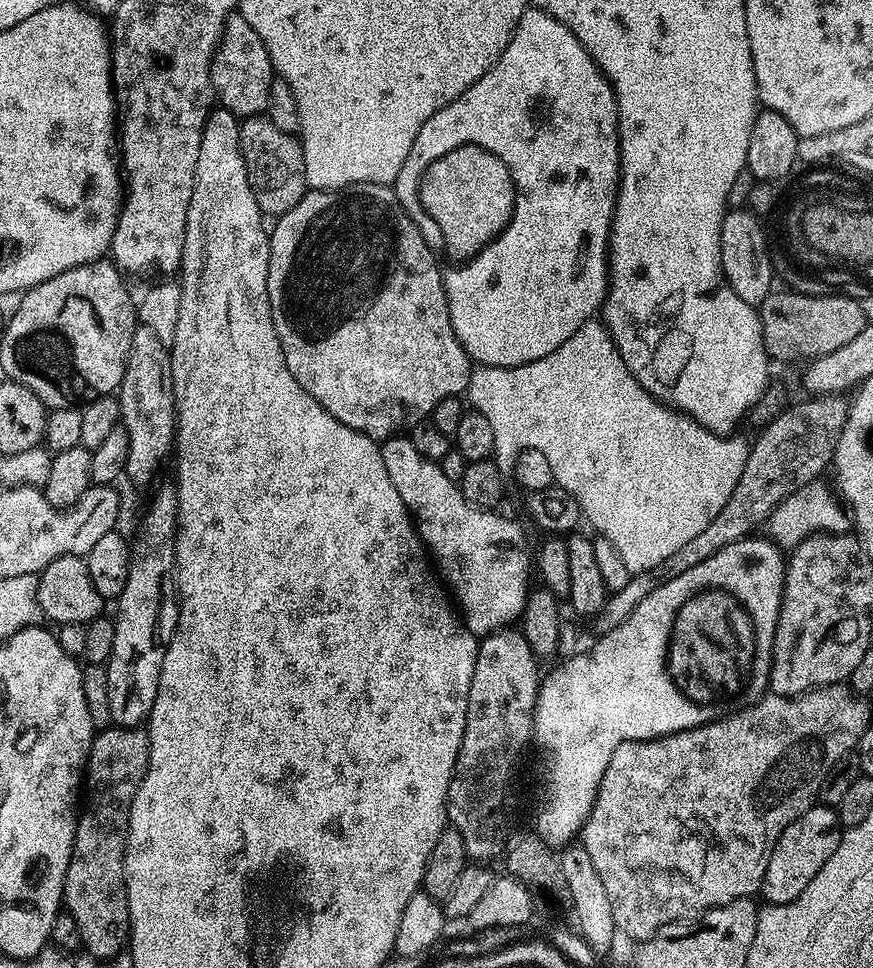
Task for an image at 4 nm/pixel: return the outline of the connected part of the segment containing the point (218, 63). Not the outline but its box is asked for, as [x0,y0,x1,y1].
[212,34,274,118]

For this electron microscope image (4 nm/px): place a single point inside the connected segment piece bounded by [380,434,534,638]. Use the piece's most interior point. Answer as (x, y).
(485, 557)

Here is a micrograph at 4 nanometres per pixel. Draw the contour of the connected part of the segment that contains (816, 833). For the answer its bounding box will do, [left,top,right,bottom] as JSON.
[762,806,842,904]

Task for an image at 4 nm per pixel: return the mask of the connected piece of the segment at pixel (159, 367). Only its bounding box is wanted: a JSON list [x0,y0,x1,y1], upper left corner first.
[118,326,176,484]

